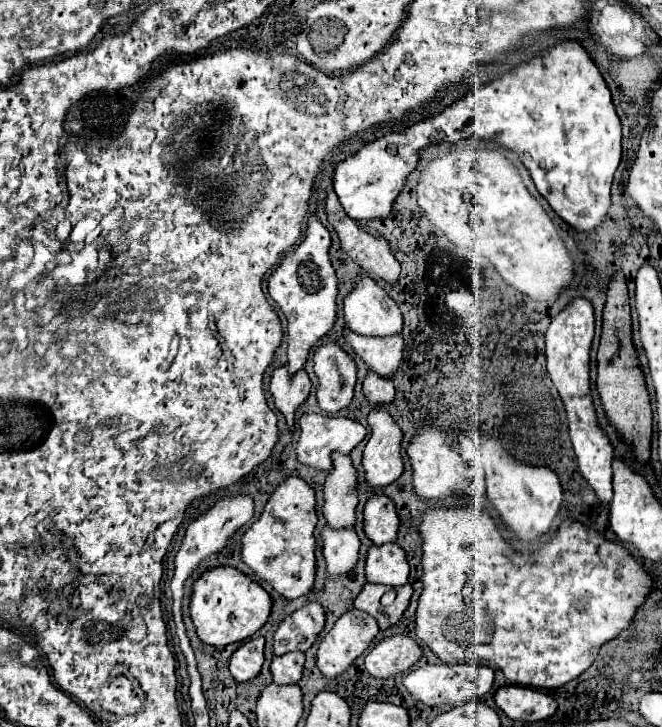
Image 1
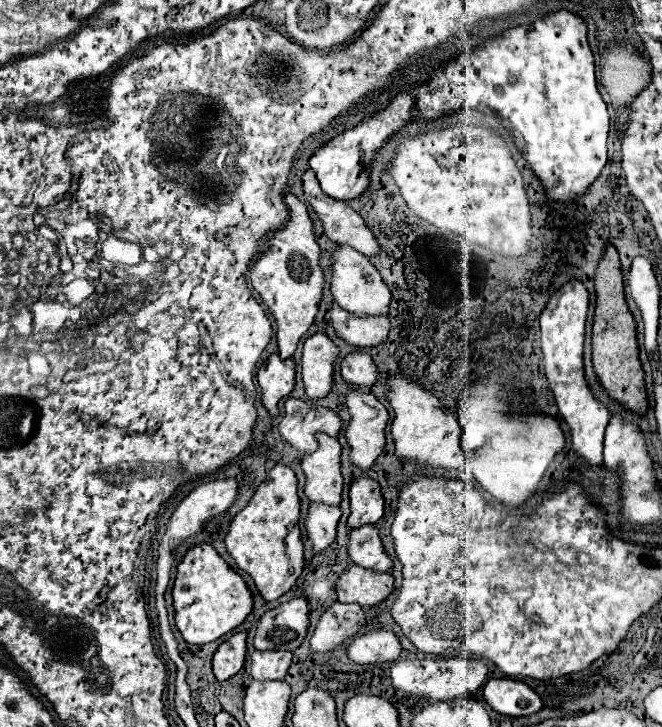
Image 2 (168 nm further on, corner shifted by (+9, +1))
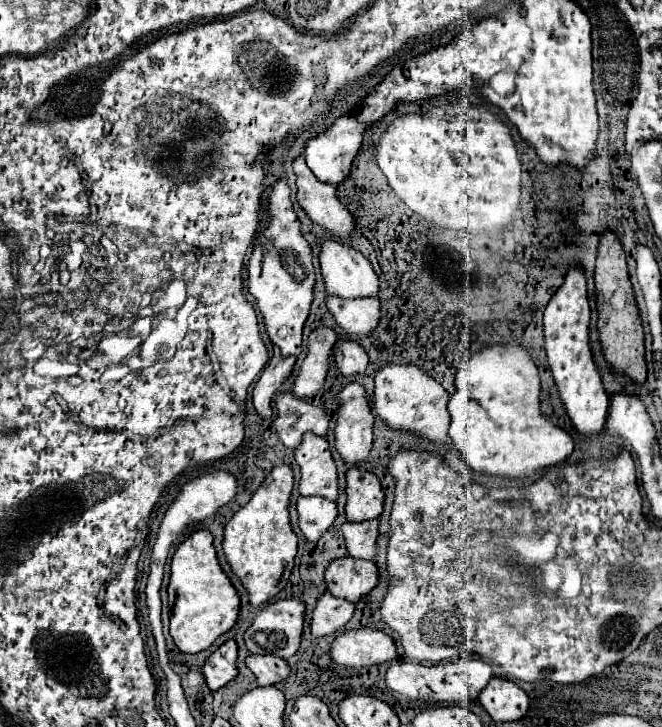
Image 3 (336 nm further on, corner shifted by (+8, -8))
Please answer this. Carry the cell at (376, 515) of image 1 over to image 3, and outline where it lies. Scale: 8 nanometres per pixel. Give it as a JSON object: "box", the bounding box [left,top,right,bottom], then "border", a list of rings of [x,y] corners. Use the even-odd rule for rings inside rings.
{"box":[347,467,383,523],"border":[[[351,467],[347,471],[347,521],[361,523],[377,519],[383,513],[381,481],[365,471]]]}

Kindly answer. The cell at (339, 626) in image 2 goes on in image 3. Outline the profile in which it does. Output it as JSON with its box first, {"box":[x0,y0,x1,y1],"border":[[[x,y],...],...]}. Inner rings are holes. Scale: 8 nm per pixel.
{"box":[311,595,355,639],"border":[[[321,595],[317,601],[317,607],[313,611],[313,621],[311,621],[311,633],[315,639],[329,637],[343,629],[349,619],[355,613],[355,605],[343,599],[337,599],[333,595]]]}

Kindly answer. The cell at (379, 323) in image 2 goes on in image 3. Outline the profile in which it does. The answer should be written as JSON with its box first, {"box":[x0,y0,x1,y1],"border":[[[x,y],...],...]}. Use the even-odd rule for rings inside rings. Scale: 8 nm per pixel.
{"box":[327,297,381,337],"border":[[[327,297],[327,309],[335,317],[337,325],[353,337],[365,337],[373,333],[381,321],[379,299]]]}

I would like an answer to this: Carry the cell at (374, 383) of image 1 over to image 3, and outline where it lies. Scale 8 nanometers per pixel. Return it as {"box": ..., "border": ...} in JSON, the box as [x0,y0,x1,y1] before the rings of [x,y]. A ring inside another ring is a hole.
{"box":[335,339,369,377],"border":[[[339,339],[335,343],[335,363],[345,377],[357,377],[363,375],[369,363],[367,353],[353,341]]]}

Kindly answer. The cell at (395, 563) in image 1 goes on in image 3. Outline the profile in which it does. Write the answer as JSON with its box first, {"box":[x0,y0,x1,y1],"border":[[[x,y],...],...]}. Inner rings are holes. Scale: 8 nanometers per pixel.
{"box":[343,521,379,561],"border":[[[365,521],[365,523],[345,523],[343,535],[347,551],[353,559],[375,561],[377,555],[377,525],[379,521]]]}

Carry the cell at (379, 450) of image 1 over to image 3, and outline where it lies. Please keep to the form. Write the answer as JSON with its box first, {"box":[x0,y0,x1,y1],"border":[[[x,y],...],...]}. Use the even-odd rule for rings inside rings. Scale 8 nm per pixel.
{"box":[335,383,373,465],"border":[[[349,383],[341,393],[341,409],[335,425],[335,447],[343,461],[357,465],[365,461],[373,449],[373,423],[365,389],[359,383]]]}

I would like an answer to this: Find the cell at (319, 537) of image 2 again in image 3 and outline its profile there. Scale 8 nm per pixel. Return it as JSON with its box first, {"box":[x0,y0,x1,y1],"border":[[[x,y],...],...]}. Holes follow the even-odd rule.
{"box":[299,497,337,543],"border":[[[299,497],[299,529],[309,543],[315,543],[335,521],[337,505],[323,497]]]}

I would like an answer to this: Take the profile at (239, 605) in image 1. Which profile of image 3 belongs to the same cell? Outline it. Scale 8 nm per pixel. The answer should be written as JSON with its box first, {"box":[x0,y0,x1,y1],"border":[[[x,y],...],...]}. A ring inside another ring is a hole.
{"box":[169,531,241,653],"border":[[[195,531],[185,539],[171,561],[169,579],[169,611],[171,611],[171,637],[183,653],[199,653],[211,647],[211,643],[227,633],[239,619],[241,597],[231,579],[223,573],[217,553],[213,549],[213,537],[209,531]]]}

